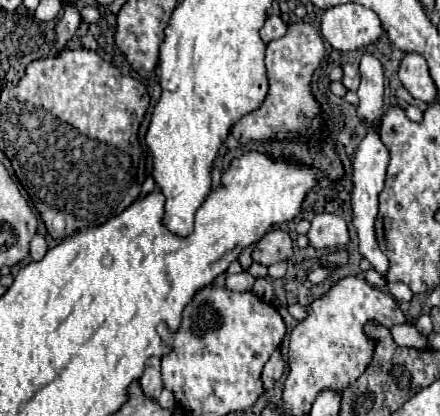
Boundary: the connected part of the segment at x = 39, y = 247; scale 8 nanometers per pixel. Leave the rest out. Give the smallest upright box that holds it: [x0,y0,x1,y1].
[30,234,46,260]

